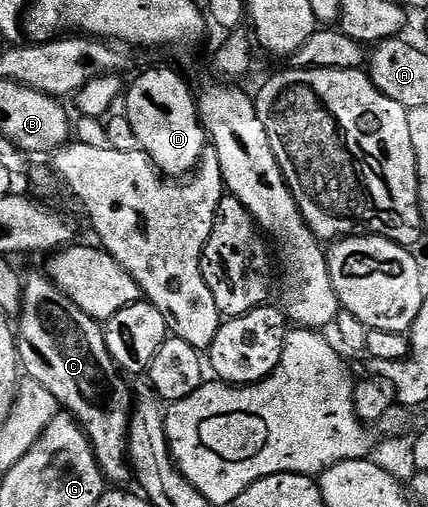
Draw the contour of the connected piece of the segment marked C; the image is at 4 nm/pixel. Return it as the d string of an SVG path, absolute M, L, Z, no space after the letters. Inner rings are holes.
M43 273L32 274L23 279L24 285L24 299L20 305L18 311L18 319L20 318L20 326L18 322L18 349L20 351L20 365L23 373L27 375L29 379L38 384L42 384L42 388L46 388L46 392L50 392L56 398L57 403L67 413L71 414L76 419L76 423L83 430L84 435L88 438L88 443L92 445L92 452L96 457L97 468L104 474L105 483L108 484L128 484L133 481L132 468L128 464L128 420L130 417L130 409L132 402L128 400L126 394L126 386L123 382L125 379L122 377L121 371L118 369L115 360L108 355L108 349L106 348L106 340L104 339L104 332L101 323L97 319L86 316L86 312L82 312L82 308L78 308L78 304L74 304L72 300L66 297L61 290L52 283L52 279L45 276Z

